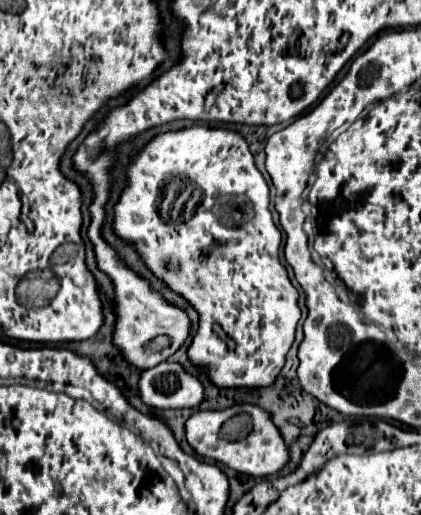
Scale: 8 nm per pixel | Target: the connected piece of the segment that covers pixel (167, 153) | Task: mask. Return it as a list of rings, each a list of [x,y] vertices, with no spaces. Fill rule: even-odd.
[[[188,126],[182,130],[174,130],[174,132],[162,132],[162,134],[154,136],[146,146],[142,146],[142,150],[130,160],[130,164],[126,166],[126,180],[128,180],[128,184],[122,190],[122,194],[114,206],[112,230],[118,238],[122,238],[124,242],[128,242],[134,248],[134,252],[140,256],[140,260],[146,264],[146,268],[158,280],[162,280],[174,294],[188,300],[188,304],[198,312],[198,330],[196,330],[196,334],[186,350],[188,360],[194,366],[202,368],[206,372],[206,376],[210,378],[210,382],[218,388],[266,388],[266,386],[272,386],[276,376],[280,374],[280,370],[284,366],[284,358],[294,342],[296,324],[300,320],[300,308],[298,308],[298,292],[292,286],[286,268],[278,260],[278,248],[280,248],[282,236],[280,236],[280,230],[274,226],[272,214],[268,210],[270,188],[254,164],[254,156],[248,148],[248,142],[238,132],[226,130],[226,128]],[[216,324],[220,326],[224,336],[214,332]]]

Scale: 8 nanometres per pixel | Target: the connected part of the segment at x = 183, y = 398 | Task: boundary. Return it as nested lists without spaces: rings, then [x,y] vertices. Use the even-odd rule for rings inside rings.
[[[162,362],[140,374],[140,398],[150,408],[194,408],[202,402],[204,388],[196,376],[176,362]]]

